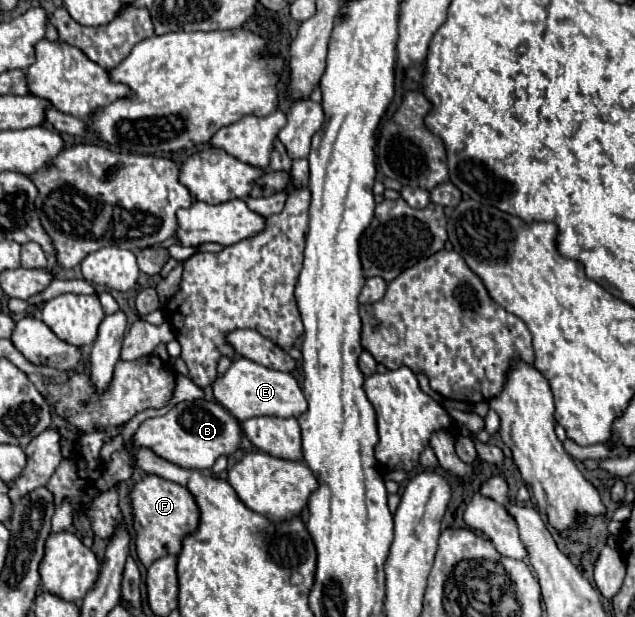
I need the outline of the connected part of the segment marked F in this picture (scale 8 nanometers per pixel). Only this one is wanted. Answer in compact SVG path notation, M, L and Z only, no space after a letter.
M155 474L143 476L143 480L139 480L133 486L129 494L129 504L133 508L135 548L145 568L149 568L157 558L163 558L167 554L173 554L173 556L179 554L181 538L195 532L199 524L199 510L193 494L185 486L169 482Z

